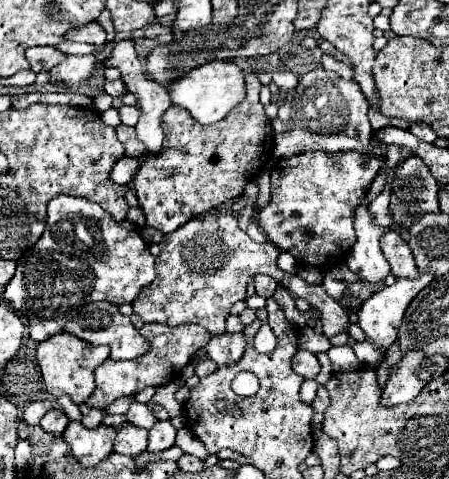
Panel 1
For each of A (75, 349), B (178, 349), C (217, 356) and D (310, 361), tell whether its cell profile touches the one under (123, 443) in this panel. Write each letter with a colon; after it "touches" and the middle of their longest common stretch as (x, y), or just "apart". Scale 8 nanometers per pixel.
A: apart
B: apart
C: apart
D: apart

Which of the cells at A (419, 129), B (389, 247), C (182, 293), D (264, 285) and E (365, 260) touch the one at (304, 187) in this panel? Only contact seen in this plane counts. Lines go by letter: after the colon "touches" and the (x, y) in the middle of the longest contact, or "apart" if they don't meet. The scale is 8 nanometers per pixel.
A: apart
B: apart
C: touches (275, 245)
D: apart
E: touches (353, 222)

